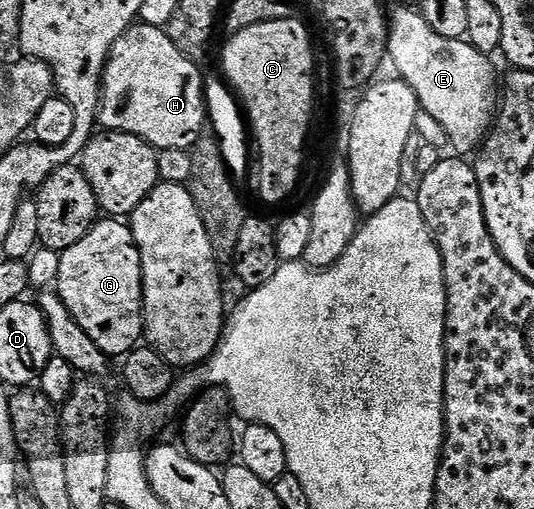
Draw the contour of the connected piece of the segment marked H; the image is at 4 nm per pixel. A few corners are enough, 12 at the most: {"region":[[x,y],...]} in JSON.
{"region":[[135,22],[101,73],[99,124],[192,149],[205,80]]}

